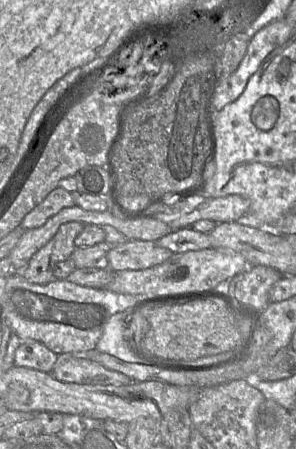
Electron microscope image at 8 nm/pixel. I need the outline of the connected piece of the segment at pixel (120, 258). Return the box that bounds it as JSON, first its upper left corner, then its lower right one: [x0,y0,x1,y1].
[106,240,174,272]

